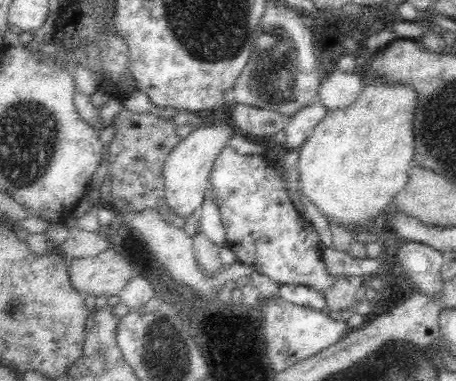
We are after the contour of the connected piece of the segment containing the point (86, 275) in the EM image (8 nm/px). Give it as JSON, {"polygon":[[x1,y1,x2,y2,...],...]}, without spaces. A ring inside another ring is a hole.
{"polygon":[[113,249,93,257,82,257,69,262,71,286,83,295,95,298,118,295,133,277,132,267]]}

